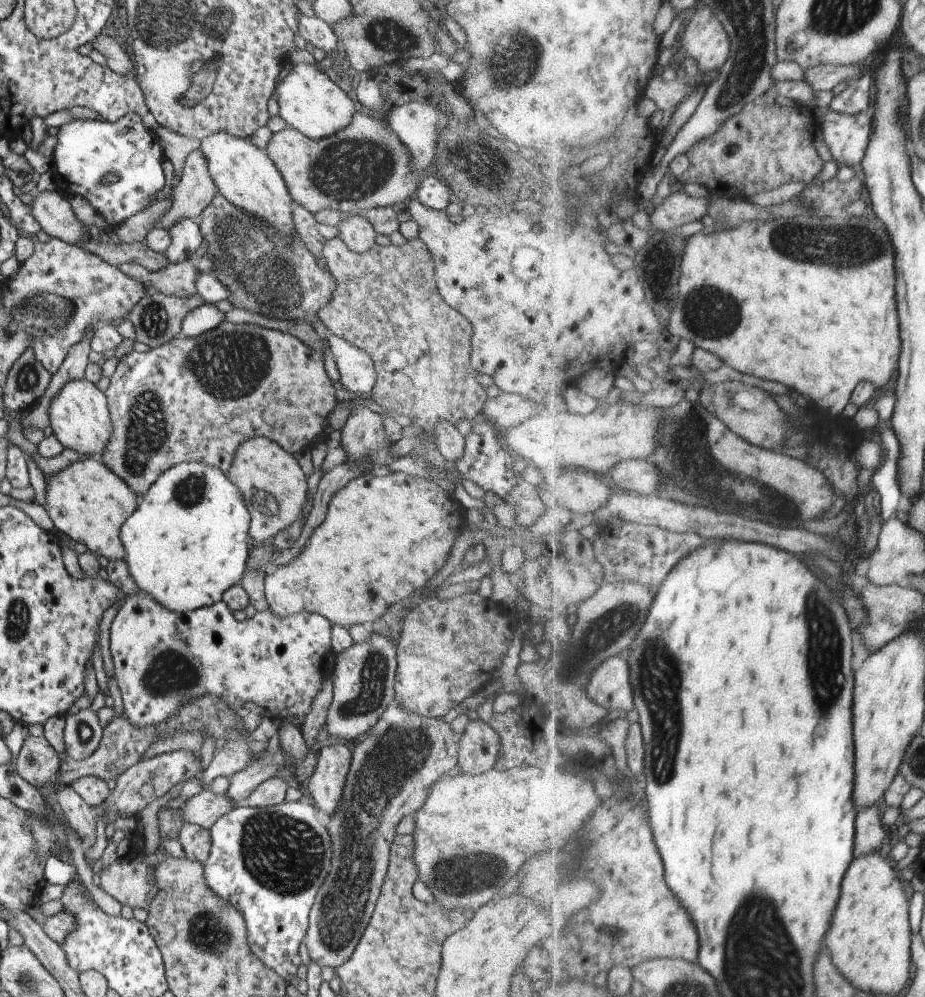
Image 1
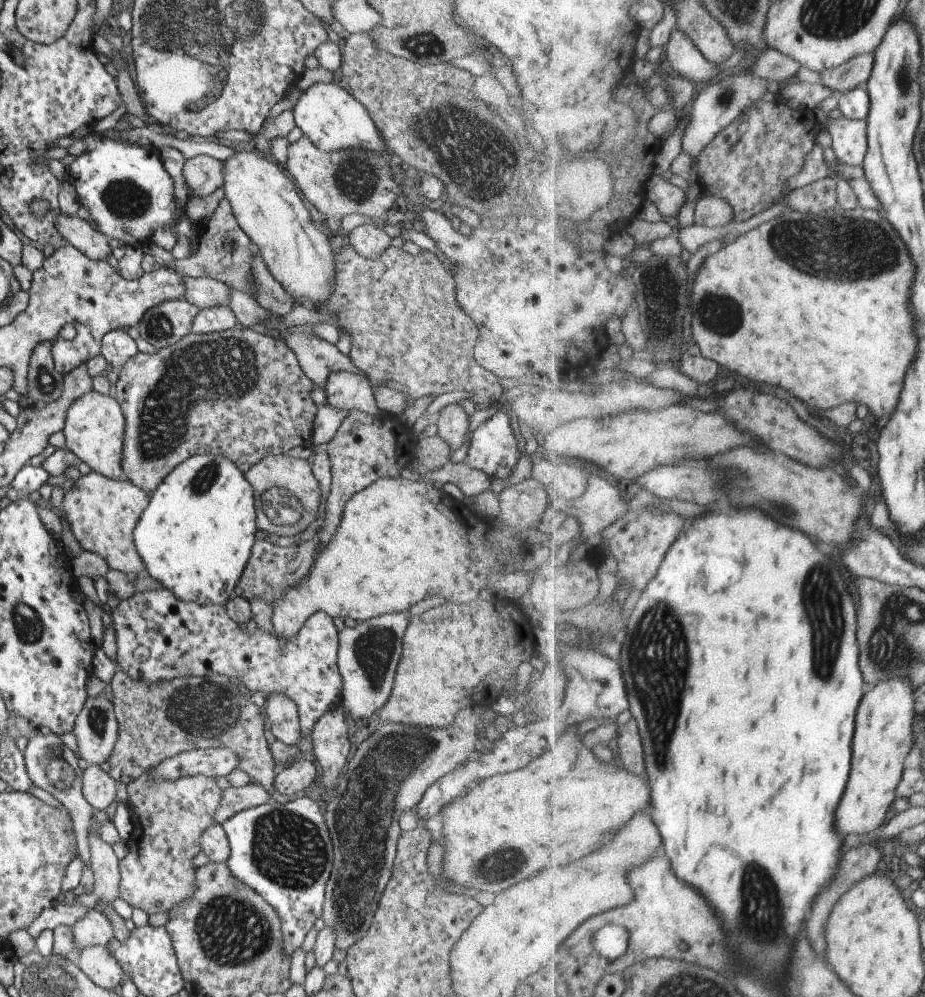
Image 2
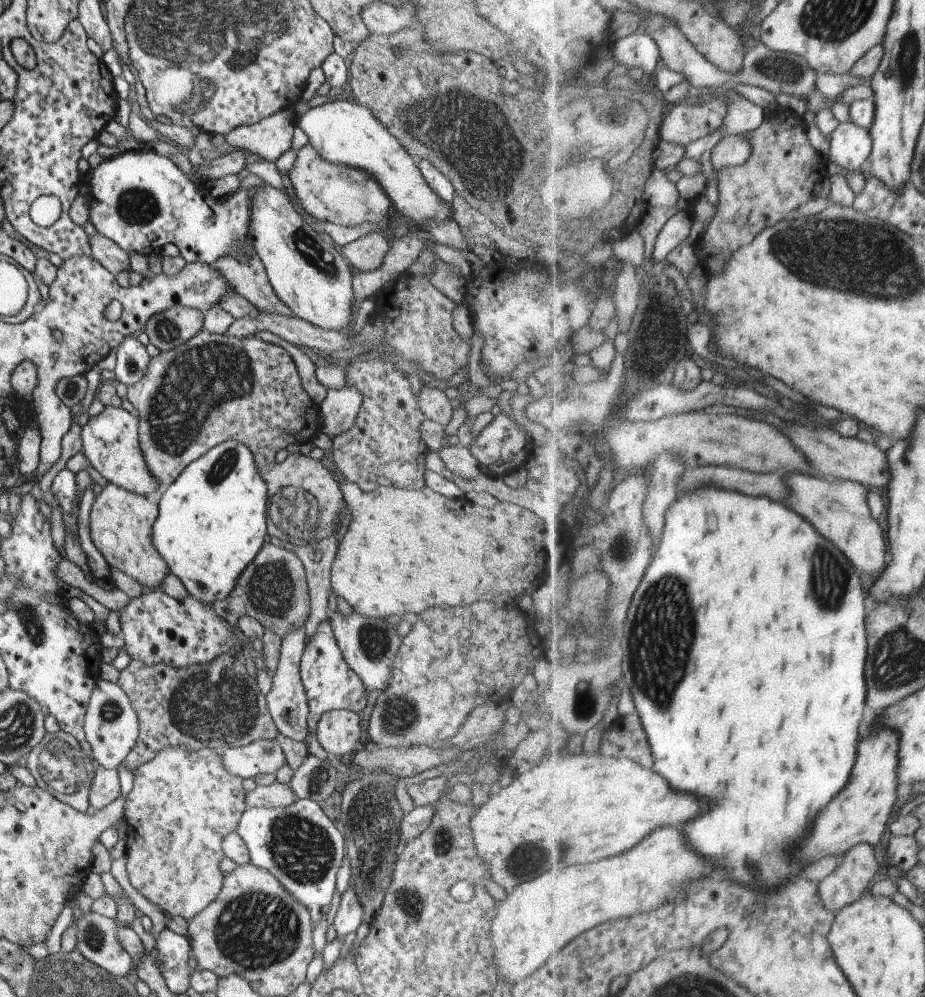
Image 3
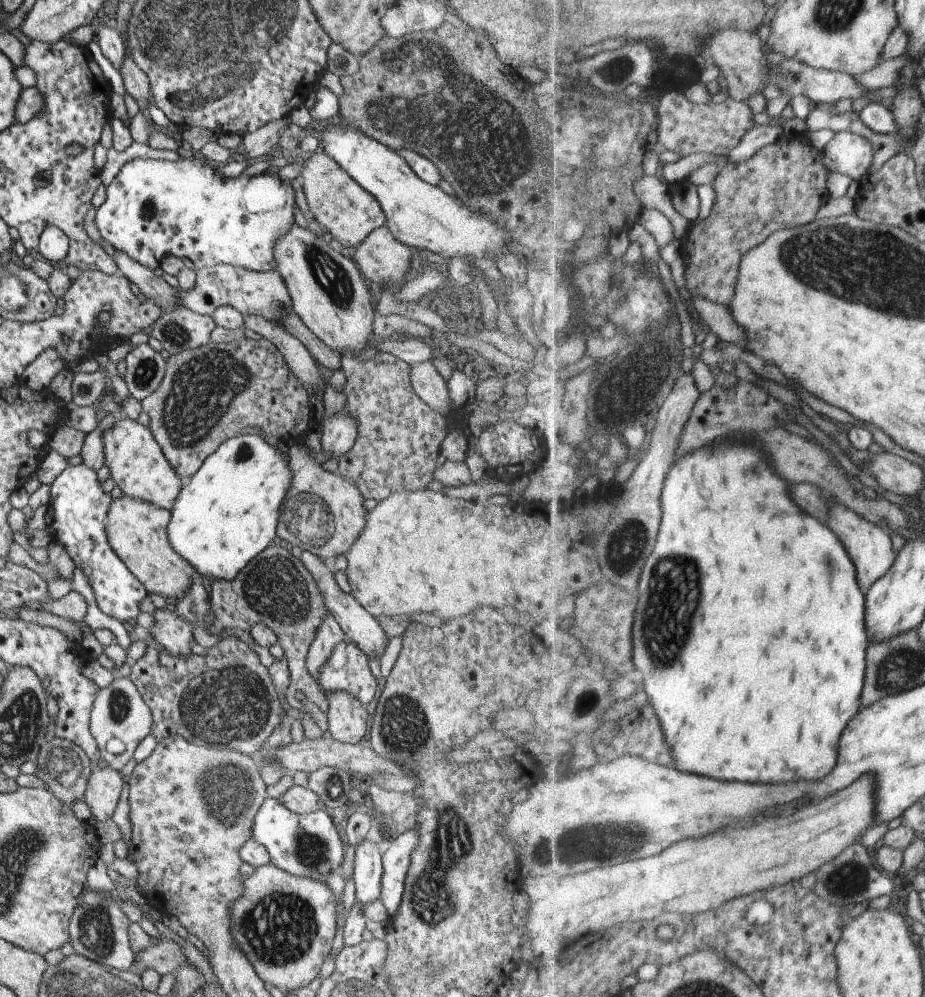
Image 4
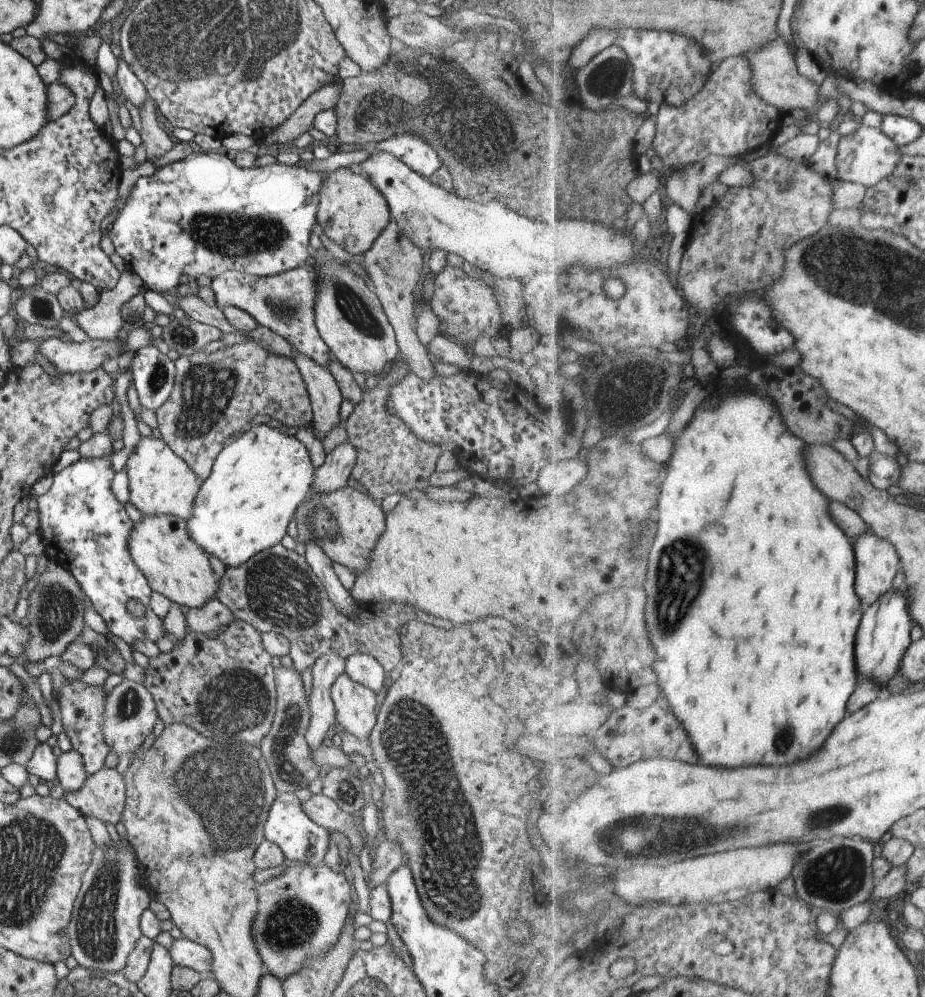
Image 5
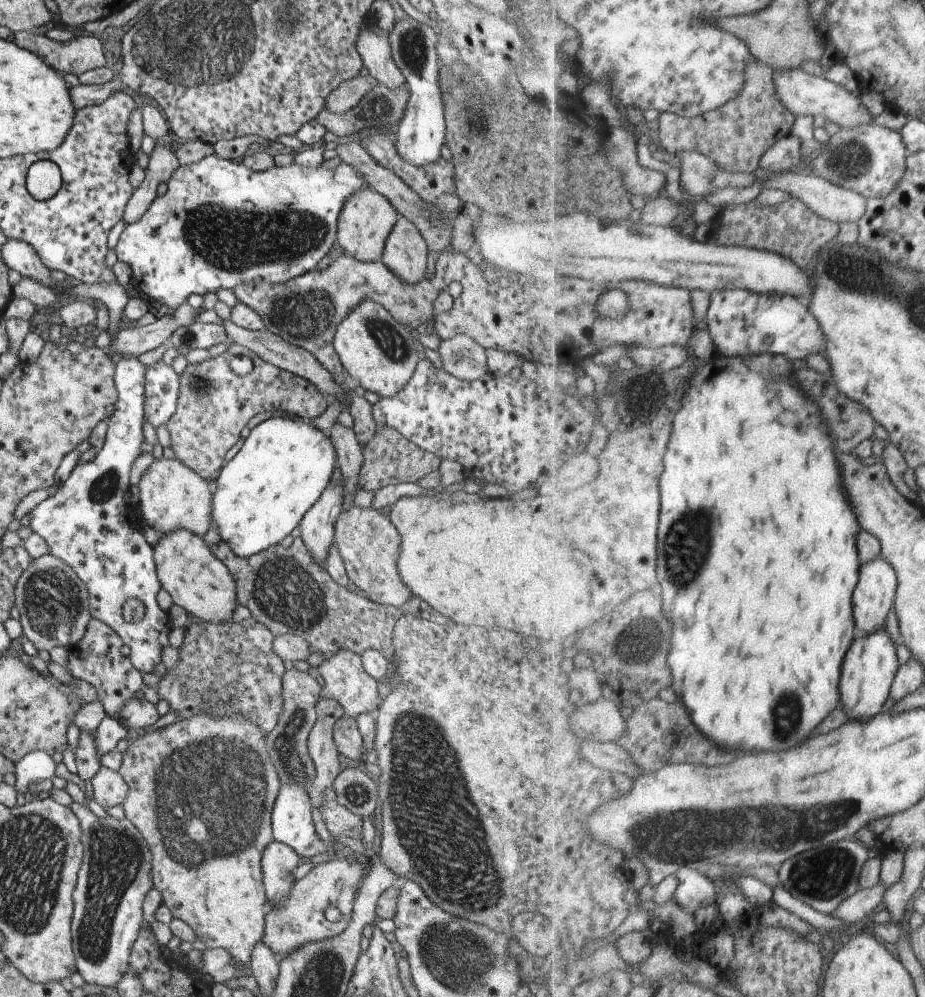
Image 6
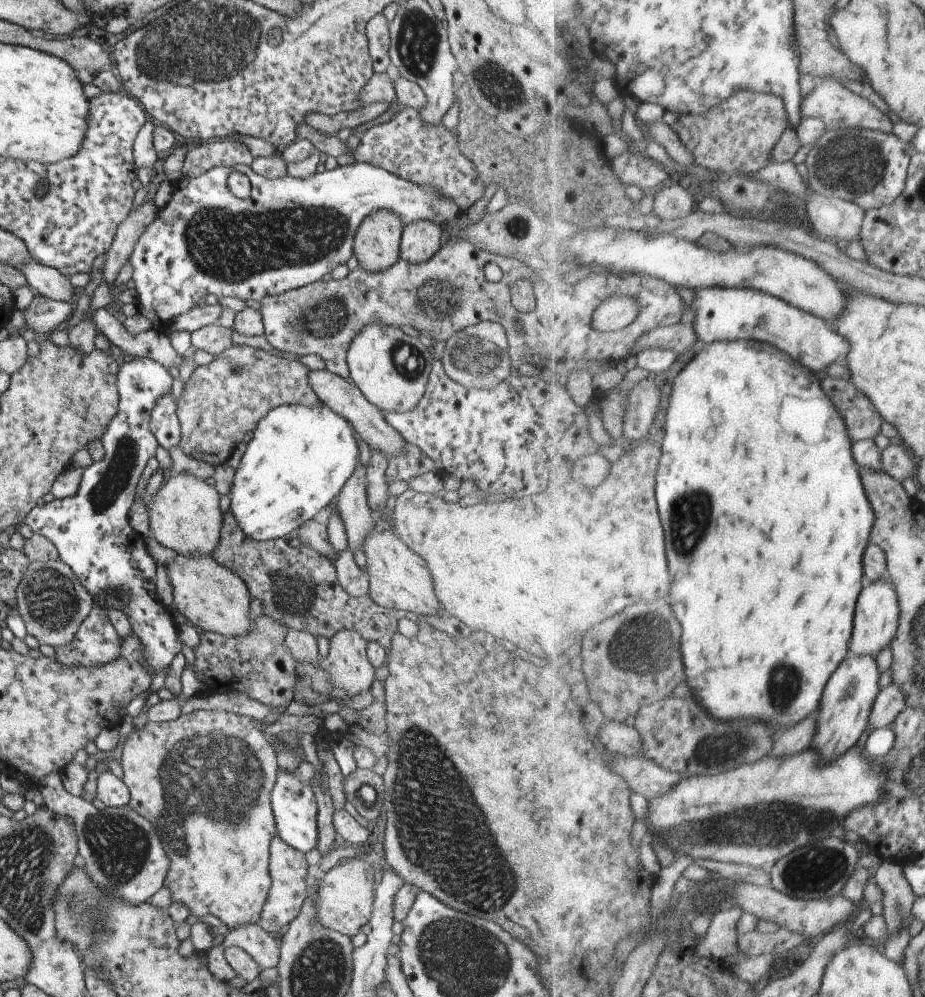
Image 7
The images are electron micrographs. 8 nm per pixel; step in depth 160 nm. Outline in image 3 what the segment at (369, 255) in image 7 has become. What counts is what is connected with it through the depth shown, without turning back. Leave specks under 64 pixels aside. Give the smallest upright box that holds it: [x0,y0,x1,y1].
[288,142,391,226]

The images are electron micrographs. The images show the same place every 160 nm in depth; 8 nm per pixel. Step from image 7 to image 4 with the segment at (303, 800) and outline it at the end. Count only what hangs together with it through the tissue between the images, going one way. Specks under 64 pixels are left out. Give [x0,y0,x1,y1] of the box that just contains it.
[250,798,343,882]

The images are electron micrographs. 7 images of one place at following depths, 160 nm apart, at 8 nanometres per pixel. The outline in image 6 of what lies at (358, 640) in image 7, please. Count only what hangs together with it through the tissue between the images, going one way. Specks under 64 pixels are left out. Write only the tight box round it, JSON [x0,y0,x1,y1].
[292,650,379,718]

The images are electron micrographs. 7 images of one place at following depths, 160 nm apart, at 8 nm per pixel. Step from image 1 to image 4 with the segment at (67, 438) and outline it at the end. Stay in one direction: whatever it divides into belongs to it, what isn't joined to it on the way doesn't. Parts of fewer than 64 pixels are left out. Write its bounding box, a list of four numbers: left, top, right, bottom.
[101,417,183,511]

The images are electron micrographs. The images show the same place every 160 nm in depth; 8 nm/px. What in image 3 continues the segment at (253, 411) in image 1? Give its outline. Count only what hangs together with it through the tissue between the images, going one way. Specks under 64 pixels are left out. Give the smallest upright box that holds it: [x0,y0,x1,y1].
[126,331,320,490]

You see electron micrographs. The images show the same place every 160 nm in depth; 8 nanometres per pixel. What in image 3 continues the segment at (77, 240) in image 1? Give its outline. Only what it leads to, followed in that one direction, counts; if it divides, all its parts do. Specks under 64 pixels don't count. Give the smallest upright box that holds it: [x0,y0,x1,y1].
[87,232,129,274]

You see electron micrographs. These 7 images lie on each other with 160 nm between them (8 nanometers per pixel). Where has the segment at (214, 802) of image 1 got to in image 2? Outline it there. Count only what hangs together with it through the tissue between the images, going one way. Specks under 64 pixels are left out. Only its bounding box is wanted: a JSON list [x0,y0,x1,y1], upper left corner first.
[213,782,270,825]

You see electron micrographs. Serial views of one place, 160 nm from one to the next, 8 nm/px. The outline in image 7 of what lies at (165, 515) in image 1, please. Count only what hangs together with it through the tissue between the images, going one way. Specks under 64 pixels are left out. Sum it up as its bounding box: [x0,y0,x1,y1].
[228,404,359,541]

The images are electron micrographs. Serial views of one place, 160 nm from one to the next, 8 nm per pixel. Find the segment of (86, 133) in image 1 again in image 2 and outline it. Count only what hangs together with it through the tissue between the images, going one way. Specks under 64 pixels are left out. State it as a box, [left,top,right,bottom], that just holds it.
[66,131,202,259]

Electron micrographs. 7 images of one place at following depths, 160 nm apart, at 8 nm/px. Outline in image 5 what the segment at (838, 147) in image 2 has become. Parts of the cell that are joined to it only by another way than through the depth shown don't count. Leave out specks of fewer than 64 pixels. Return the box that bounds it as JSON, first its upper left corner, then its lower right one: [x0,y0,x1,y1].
[837,125,902,188]

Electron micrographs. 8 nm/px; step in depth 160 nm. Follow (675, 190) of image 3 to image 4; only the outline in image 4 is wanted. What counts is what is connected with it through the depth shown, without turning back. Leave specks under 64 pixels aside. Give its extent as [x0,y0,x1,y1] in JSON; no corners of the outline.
[631,174,690,229]

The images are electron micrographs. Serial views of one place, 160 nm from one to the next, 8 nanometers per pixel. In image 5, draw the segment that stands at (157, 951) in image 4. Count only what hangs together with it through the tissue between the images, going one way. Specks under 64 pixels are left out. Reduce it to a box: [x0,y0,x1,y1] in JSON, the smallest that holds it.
[168,934,211,977]

